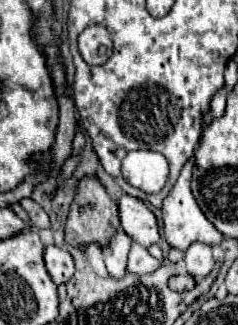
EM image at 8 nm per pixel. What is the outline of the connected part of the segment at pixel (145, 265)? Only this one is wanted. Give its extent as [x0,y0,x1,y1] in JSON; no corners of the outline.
[128,243,160,275]

